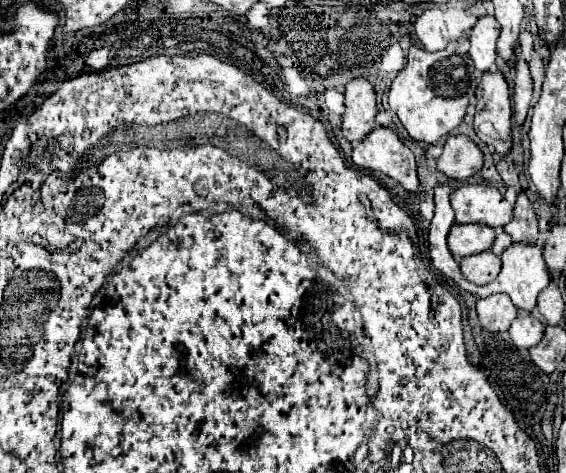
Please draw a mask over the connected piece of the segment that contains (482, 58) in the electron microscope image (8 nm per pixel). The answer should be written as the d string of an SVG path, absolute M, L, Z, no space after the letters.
M482 16L470 32L470 58L480 72L492 70L496 60L496 38L500 24L494 16Z

